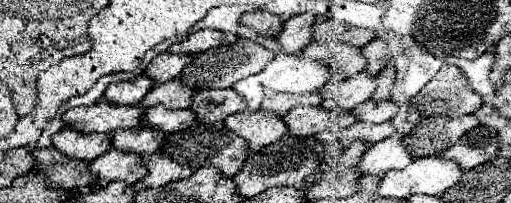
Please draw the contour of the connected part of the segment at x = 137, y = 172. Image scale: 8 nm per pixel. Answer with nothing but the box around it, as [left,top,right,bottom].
[90,149,146,185]

